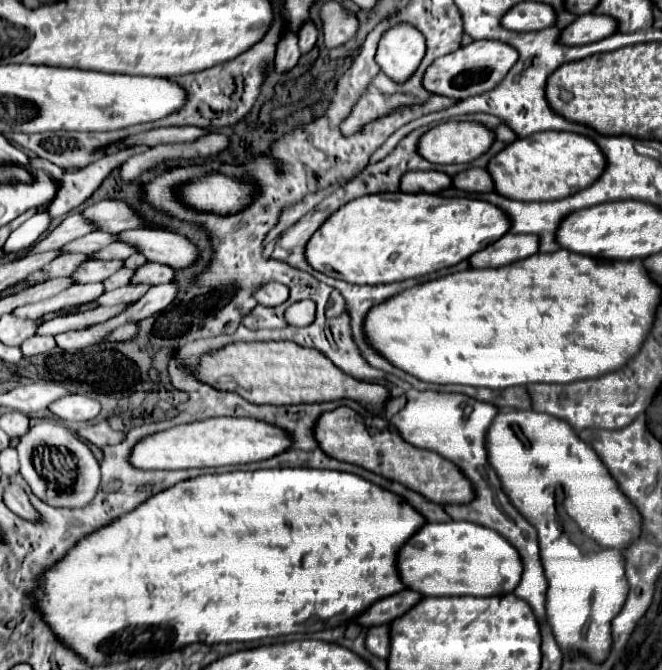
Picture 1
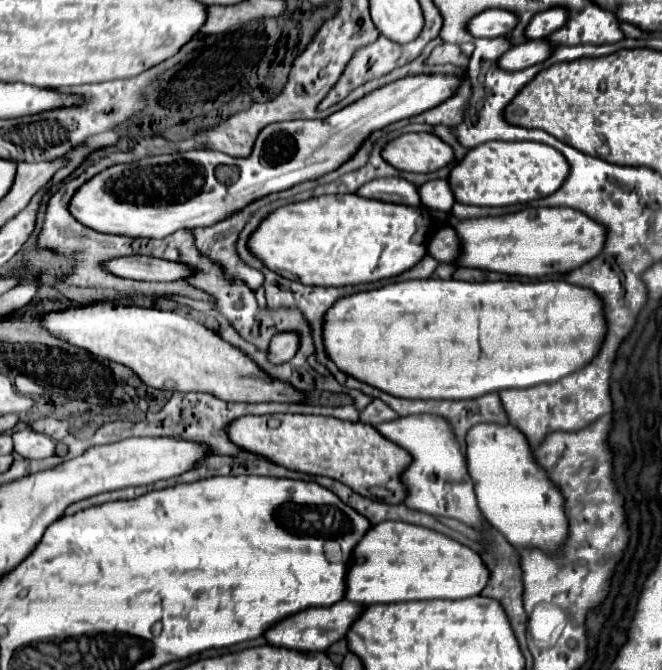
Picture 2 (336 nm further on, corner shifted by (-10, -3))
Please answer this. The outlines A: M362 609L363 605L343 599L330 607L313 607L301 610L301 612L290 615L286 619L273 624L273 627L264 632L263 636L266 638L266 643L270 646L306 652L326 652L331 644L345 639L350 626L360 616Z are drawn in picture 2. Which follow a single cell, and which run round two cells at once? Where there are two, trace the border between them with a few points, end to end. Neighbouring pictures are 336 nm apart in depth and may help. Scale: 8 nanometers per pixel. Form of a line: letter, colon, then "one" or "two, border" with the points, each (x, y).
A: one

